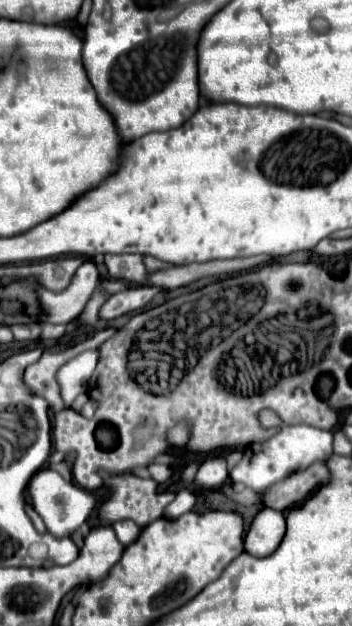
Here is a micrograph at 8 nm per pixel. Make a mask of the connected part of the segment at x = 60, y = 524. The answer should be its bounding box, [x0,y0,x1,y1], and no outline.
[28,468,98,536]

